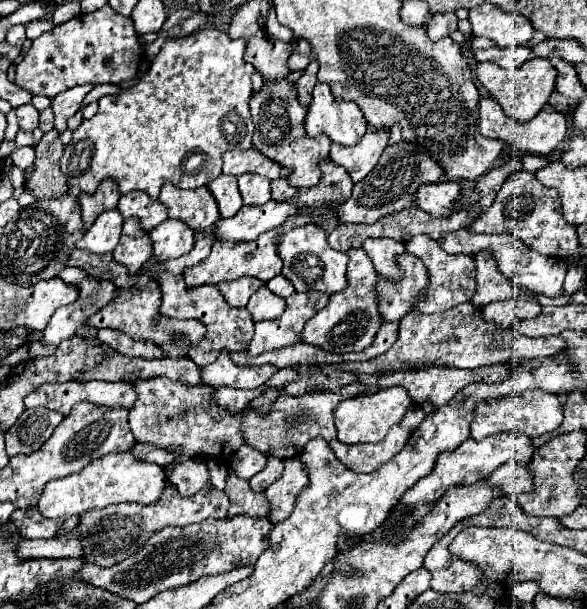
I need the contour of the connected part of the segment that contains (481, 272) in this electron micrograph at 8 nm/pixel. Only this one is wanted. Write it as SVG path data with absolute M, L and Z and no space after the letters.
M479 252L475 254L475 272L477 272L477 292L473 296L473 306L483 308L491 302L499 300L537 300L537 294L529 292L527 288L519 288L517 284L511 284L497 268L497 260L491 252Z

